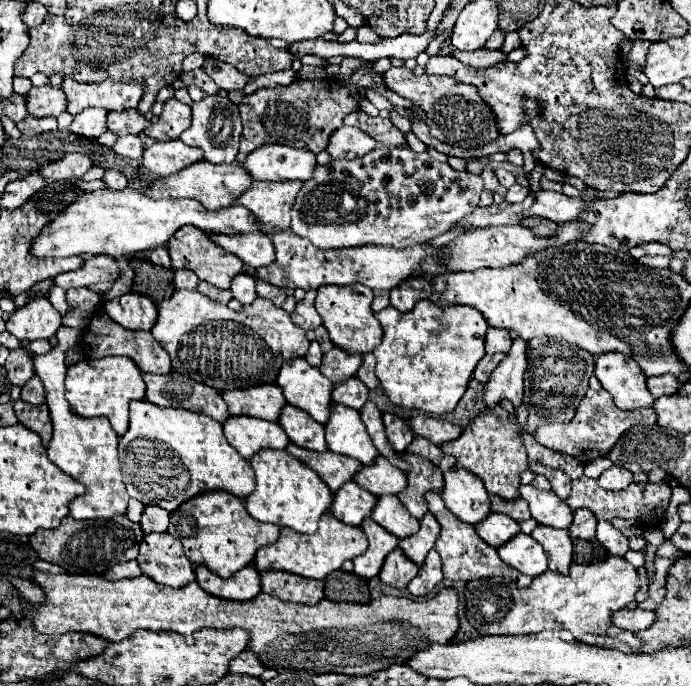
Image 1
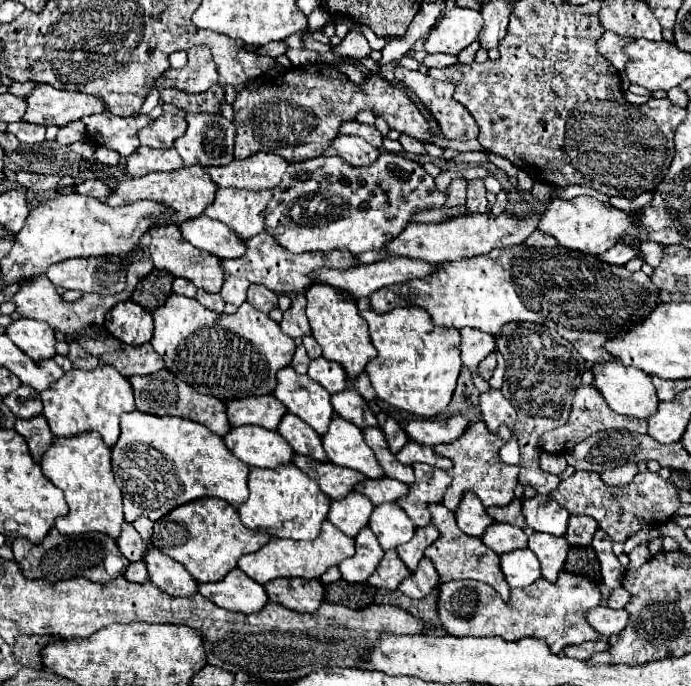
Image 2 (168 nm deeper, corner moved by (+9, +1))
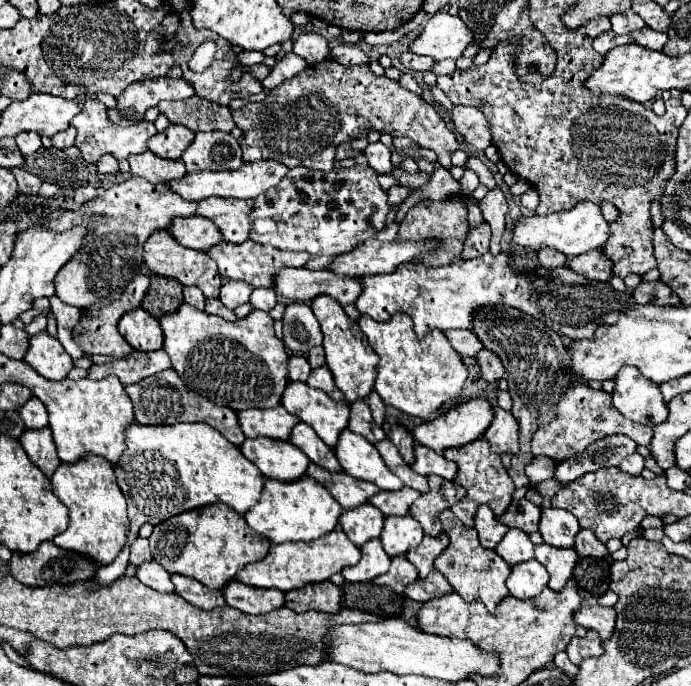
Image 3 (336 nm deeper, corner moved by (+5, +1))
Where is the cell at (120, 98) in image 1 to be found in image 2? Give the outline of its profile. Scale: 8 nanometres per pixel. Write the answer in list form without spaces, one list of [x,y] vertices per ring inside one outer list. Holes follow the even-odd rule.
[[[36,85],[26,97],[26,113],[22,121],[36,125],[58,125],[64,127],[70,121],[78,121],[86,115],[102,111],[102,101],[92,95],[82,95],[76,91],[58,91],[54,87]]]

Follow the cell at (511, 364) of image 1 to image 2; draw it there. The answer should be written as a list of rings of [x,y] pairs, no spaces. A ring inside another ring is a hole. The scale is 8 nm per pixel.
[[[490,389],[488,393],[482,393],[480,395],[480,407],[482,407],[482,419],[492,433],[498,433],[500,425],[506,425],[510,431],[514,431],[516,411],[504,399],[500,389]]]

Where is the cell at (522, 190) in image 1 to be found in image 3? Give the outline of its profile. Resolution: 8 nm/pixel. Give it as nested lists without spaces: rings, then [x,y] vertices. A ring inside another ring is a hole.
[[[494,187],[482,201],[480,201],[480,209],[484,219],[490,223],[492,227],[492,241],[490,241],[490,253],[498,253],[500,251],[500,239],[504,233],[504,215],[508,211],[506,205],[506,197],[500,191],[500,187]]]

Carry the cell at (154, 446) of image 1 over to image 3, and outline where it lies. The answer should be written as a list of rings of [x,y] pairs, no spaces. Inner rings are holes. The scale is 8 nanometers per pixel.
[[[130,423],[126,427],[126,451],[122,453],[122,459],[116,463],[116,477],[118,485],[128,501],[128,519],[130,519],[130,529],[128,529],[128,541],[124,551],[118,555],[114,563],[108,563],[106,567],[100,567],[94,581],[98,585],[110,585],[118,577],[124,575],[128,567],[128,551],[132,541],[138,537],[138,529],[144,523],[158,525],[172,515],[212,505],[212,503],[226,503],[238,513],[246,513],[252,505],[258,503],[260,491],[264,487],[264,475],[258,471],[254,463],[250,463],[238,447],[234,447],[220,431],[214,431],[214,427],[204,425],[204,423],[178,423],[178,425],[140,425],[140,423]]]

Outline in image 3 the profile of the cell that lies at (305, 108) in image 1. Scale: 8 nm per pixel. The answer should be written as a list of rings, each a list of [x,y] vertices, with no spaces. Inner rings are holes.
[[[334,59],[306,67],[302,73],[268,91],[262,101],[252,101],[232,111],[232,117],[244,131],[238,139],[244,161],[276,159],[290,169],[304,165],[330,171],[336,147],[346,139],[362,137],[370,127],[392,137],[410,137],[420,147],[432,149],[438,155],[438,163],[446,169],[452,167],[452,151],[460,147],[438,111],[420,95],[400,87],[398,81],[386,75],[376,77],[368,65],[346,67],[334,63]]]

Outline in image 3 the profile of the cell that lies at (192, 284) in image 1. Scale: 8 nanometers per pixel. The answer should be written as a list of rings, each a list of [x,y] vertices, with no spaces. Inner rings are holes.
[[[184,287],[184,301],[198,309],[204,309],[204,295],[198,287]]]

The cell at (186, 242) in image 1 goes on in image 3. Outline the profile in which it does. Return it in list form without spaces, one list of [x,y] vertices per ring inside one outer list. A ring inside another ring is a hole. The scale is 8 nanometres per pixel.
[[[168,229],[154,231],[154,233],[150,235],[150,239],[144,243],[144,261],[146,261],[146,265],[150,267],[150,271],[156,273],[156,275],[172,277],[172,279],[180,281],[182,285],[196,285],[196,287],[202,289],[204,297],[218,297],[218,291],[220,291],[220,287],[222,287],[222,279],[220,279],[220,275],[218,275],[218,267],[216,267],[214,259],[210,259],[208,253],[182,247],[182,245],[168,233]]]

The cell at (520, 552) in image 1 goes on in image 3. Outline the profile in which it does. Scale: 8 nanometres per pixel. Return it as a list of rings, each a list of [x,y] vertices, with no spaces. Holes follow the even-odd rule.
[[[536,559],[514,565],[506,581],[510,595],[518,599],[530,599],[534,595],[540,595],[546,583],[548,583],[548,571]]]

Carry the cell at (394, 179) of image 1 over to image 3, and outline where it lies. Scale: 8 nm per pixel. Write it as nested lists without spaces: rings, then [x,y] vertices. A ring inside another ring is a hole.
[[[370,165],[334,167],[334,171],[306,171],[306,167],[294,167],[278,183],[278,187],[260,195],[250,213],[252,229],[250,239],[262,245],[272,245],[282,251],[306,251],[310,255],[344,255],[358,247],[366,239],[374,239],[386,227],[386,215],[390,211],[388,191],[380,187],[378,173]]]

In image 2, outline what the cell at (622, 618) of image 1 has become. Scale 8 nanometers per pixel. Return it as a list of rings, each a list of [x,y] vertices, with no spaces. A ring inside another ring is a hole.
[[[598,605],[586,611],[586,621],[604,637],[616,635],[626,627],[626,611],[624,609],[610,609],[606,605]]]

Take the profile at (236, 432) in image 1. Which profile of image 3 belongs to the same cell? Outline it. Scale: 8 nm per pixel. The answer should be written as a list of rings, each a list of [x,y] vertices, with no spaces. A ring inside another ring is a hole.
[[[246,439],[242,443],[242,453],[248,461],[252,461],[264,477],[268,479],[278,479],[278,481],[294,481],[298,477],[302,477],[306,473],[306,467],[310,463],[310,459],[290,441],[282,443],[280,439]]]

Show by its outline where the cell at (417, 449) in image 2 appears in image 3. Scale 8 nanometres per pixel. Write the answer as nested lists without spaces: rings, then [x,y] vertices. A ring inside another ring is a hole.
[[[416,445],[414,447],[414,465],[412,469],[420,475],[430,475],[430,473],[436,473],[444,479],[454,479],[456,477],[456,471],[458,471],[458,465],[454,461],[448,461],[444,459],[440,453],[436,453],[434,449],[428,449],[424,445]]]

